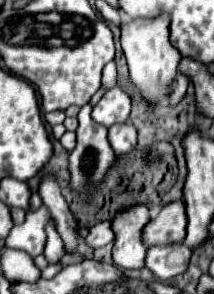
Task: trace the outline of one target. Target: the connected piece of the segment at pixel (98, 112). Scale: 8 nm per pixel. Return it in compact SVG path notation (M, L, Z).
M117 86L109 92L103 94L103 98L97 102L97 106L93 106L93 120L105 128L113 126L113 124L123 124L129 120L129 112L131 112L131 100L129 96Z

